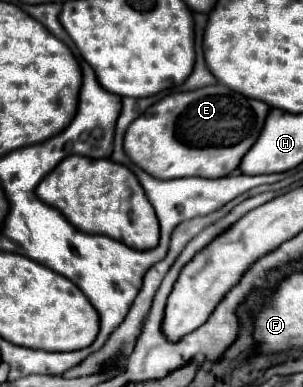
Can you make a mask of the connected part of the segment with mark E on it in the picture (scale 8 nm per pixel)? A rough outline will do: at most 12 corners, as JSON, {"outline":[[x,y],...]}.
{"outline":[[226,85],[170,93],[124,137],[156,179],[224,177],[270,107]]}

